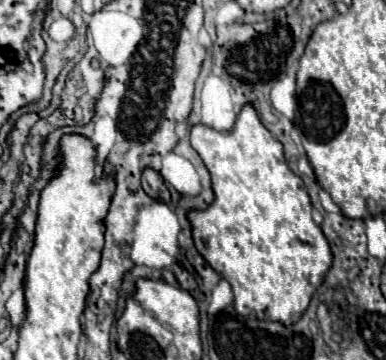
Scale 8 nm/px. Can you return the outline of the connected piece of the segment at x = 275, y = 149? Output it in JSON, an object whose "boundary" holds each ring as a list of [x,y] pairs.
{"boundary":[[[245,104],[245,106],[241,108],[239,116],[237,116],[235,126],[233,126],[231,130],[227,130],[227,132],[219,132],[219,130],[211,128],[211,126],[205,126],[205,124],[195,124],[195,126],[191,128],[191,146],[197,150],[197,154],[199,154],[201,160],[203,160],[203,164],[207,166],[207,170],[209,170],[209,174],[211,174],[213,194],[215,194],[215,200],[213,200],[207,208],[203,208],[203,210],[189,210],[189,212],[187,212],[187,220],[189,220],[189,224],[191,224],[191,234],[193,234],[195,248],[197,248],[199,254],[209,262],[209,266],[211,266],[213,270],[217,270],[217,272],[231,284],[233,296],[235,296],[233,306],[235,306],[237,314],[247,316],[249,312],[255,312],[257,318],[261,318],[261,320],[279,320],[279,322],[283,322],[283,324],[295,322],[295,320],[307,310],[313,292],[317,290],[317,286],[321,284],[323,276],[327,274],[327,270],[329,270],[329,266],[331,266],[331,258],[333,258],[333,256],[331,256],[329,242],[325,240],[325,236],[321,238],[321,228],[319,228],[319,226],[315,224],[315,220],[313,220],[313,208],[311,208],[311,200],[309,200],[309,194],[307,194],[307,190],[305,190],[303,180],[301,180],[297,174],[293,174],[293,172],[289,170],[287,162],[285,162],[283,144],[263,126],[263,122],[261,122],[257,110],[253,108],[253,104]]]}

